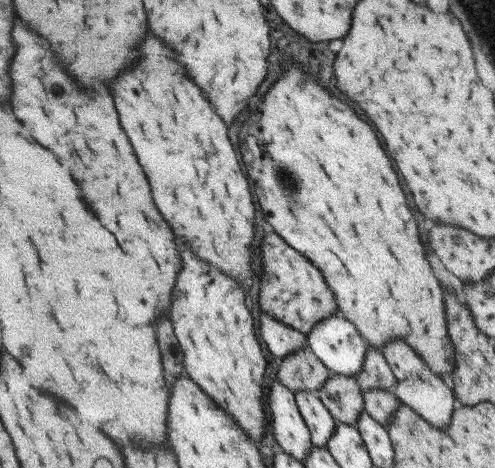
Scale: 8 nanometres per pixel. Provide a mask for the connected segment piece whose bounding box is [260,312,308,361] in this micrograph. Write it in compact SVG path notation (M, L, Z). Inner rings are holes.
M262 312L260 330L266 342L266 348L277 361L296 352L301 346L307 346L307 335Z

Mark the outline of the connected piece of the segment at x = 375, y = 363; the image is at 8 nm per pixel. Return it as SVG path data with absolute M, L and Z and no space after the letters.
M369 344L362 370L356 379L362 391L371 388L391 388L397 384L396 377L382 351Z

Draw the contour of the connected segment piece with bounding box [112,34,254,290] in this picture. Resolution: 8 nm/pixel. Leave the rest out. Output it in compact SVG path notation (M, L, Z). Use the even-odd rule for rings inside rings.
M148 34L144 44L140 46L140 54L146 56L140 56L140 64L134 64L132 70L124 72L114 82L112 90L120 124L128 134L138 162L150 182L156 208L172 226L178 238L192 240L188 242L188 246L198 258L235 278L247 290L254 277L254 250L251 245L254 240L254 202L250 194L250 184L238 164L234 146L230 146L232 142L228 138L228 130L200 92L200 88L184 76L184 70L174 60L174 52L170 48L166 48L160 40L154 40L152 34Z

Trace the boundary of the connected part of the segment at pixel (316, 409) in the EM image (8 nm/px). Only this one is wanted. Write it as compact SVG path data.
M299 390L295 393L295 401L306 426L309 428L313 446L326 447L338 422L333 419L317 394Z

